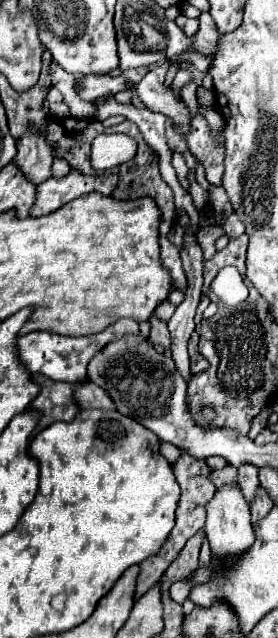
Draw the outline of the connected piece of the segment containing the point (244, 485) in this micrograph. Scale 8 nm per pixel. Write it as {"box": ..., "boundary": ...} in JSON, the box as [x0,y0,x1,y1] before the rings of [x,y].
{"box":[236,466,258,504],"boundary":[[[240,466],[238,468],[238,478],[236,478],[236,484],[244,496],[244,500],[250,504],[254,502],[256,498],[256,492],[258,492],[258,468],[256,466]]]}

